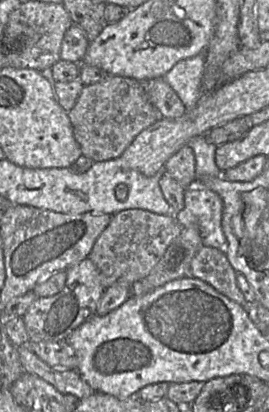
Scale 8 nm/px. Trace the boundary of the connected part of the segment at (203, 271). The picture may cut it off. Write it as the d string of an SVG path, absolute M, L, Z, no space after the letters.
M203 246L192 259L188 276L207 282L242 306L249 306L237 285L237 272L226 253L218 248Z

